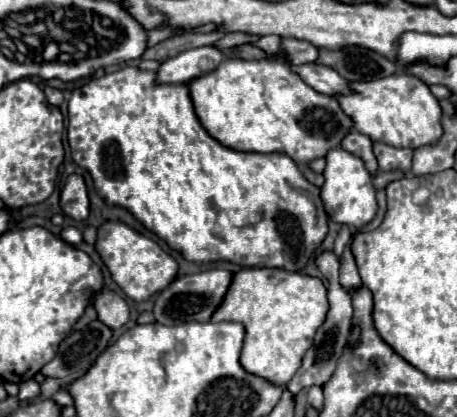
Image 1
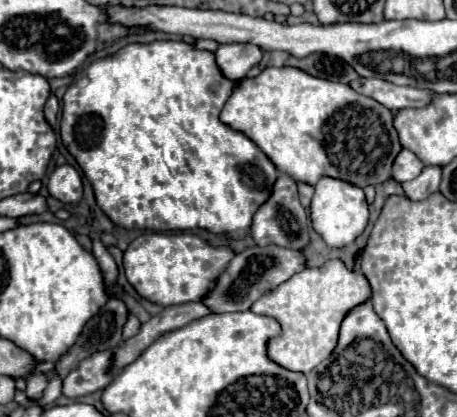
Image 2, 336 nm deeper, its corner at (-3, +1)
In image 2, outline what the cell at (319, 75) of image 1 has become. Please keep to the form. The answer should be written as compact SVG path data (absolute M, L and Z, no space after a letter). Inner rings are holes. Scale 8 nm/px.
M358 77L350 83L350 87L360 95L372 97L390 111L398 111L404 107L424 107L432 97L432 91L422 91L416 87L398 87L384 79Z

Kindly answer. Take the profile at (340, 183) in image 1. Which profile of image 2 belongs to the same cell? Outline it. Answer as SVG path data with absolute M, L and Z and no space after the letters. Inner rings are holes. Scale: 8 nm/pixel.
M322 177L314 187L316 187L316 193L310 205L312 227L322 235L322 239L330 247L344 247L352 243L366 229L366 223L368 223L368 203L366 203L364 191L348 181L332 179L332 177Z

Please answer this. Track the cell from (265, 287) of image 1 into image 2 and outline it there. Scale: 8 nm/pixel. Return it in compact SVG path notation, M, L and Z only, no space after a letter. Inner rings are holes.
M332 259L318 269L304 269L292 275L292 279L264 293L250 309L254 313L274 317L282 327L282 333L268 341L268 357L284 369L308 375L334 351L338 341L338 329L344 315L352 307L364 303L368 297L368 279L362 273L346 269L342 261Z

